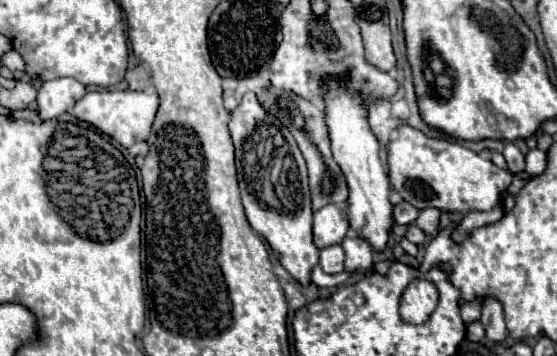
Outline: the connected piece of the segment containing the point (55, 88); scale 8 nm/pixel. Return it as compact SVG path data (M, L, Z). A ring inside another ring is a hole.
M57 78L43 82L37 92L37 114L39 118L53 120L65 112L71 112L71 106L85 94L85 86L75 78Z

